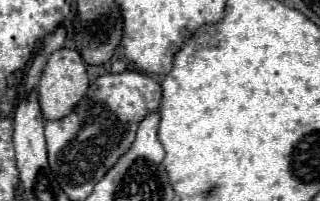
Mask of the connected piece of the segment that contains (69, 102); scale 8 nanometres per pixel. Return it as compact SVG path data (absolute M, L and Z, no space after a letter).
M57 49L45 69L43 69L43 75L41 75L41 81L37 85L37 91L39 91L39 103L41 103L41 111L47 119L59 119L59 117L65 117L67 113L71 113L71 109L79 103L79 99L85 95L89 87L89 77L87 77L87 71L85 71L85 63L81 59L81 55L75 51L75 49Z

